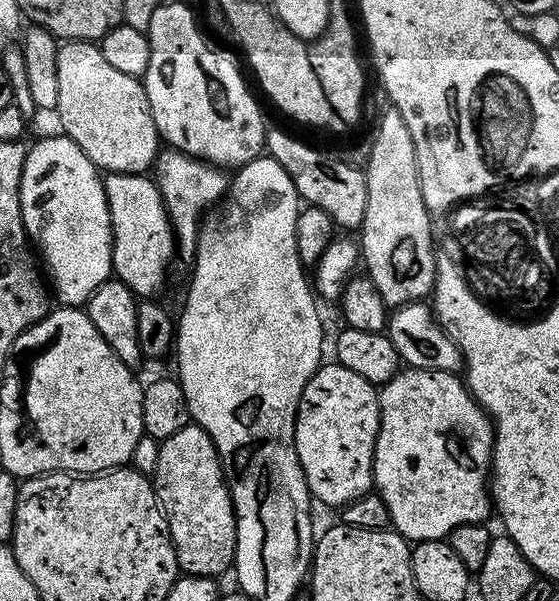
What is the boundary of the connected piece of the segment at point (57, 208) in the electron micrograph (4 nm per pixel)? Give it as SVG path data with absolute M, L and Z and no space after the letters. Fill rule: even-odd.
M64 133L45 137L27 150L19 188L19 210L23 228L39 245L38 252L44 268L48 269L46 272L58 302L65 307L84 306L93 291L112 274L110 209L101 171L71 137Z

